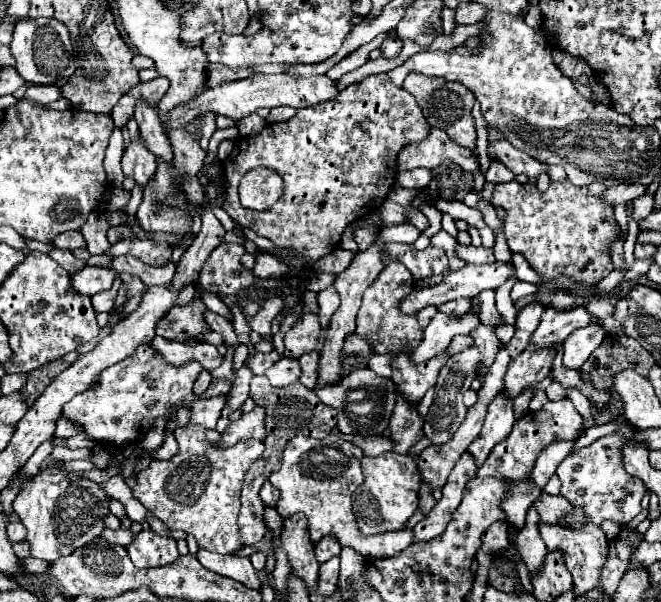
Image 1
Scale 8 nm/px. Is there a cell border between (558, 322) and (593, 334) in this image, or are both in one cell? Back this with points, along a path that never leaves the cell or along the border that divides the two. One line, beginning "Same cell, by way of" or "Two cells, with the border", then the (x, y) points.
Two cells, with the border (561, 344), (574, 331), (577, 331), (582, 327), (587, 327), (588, 325), (593, 324), (601, 325)

